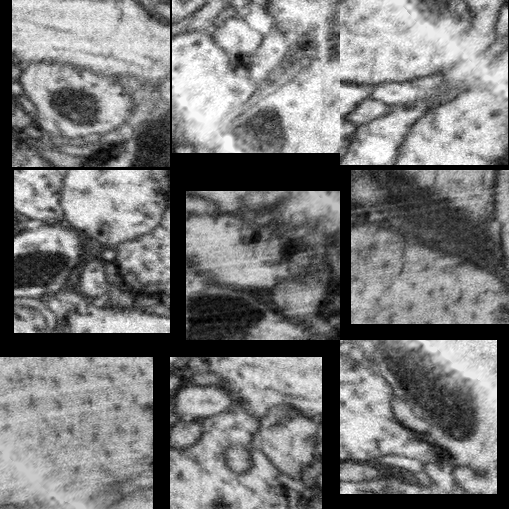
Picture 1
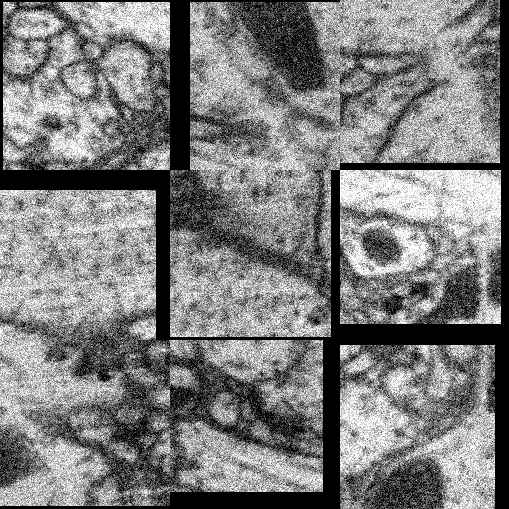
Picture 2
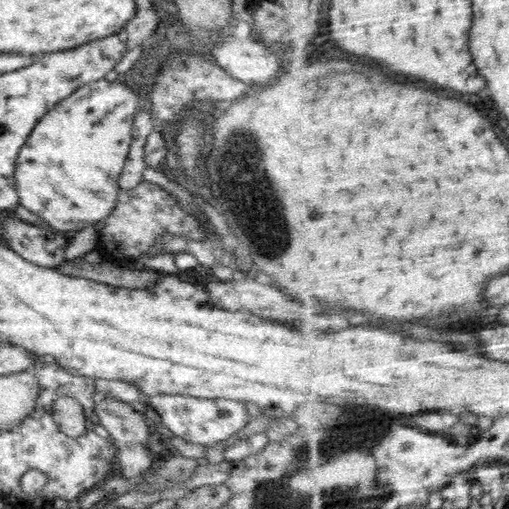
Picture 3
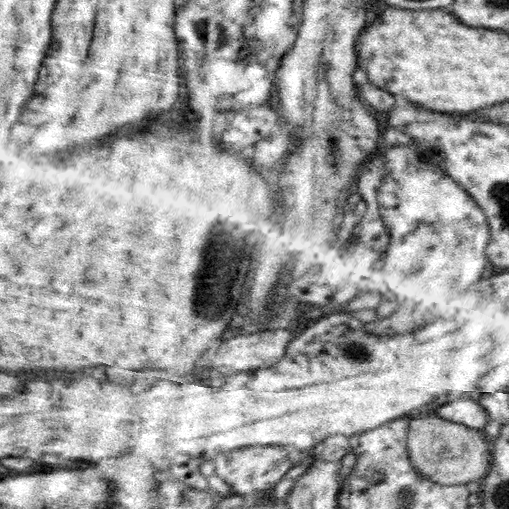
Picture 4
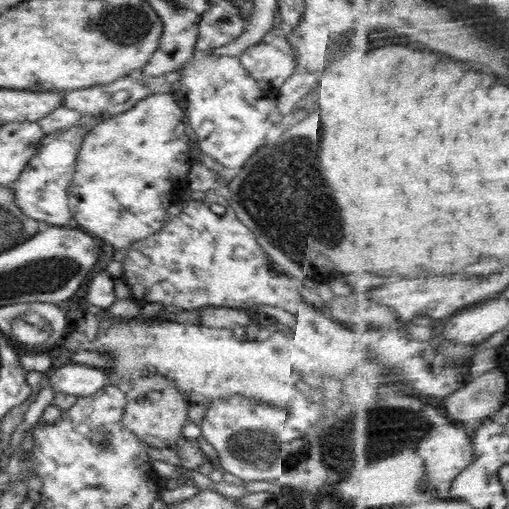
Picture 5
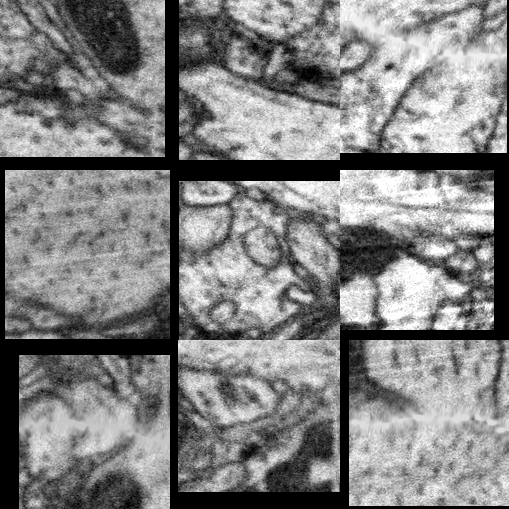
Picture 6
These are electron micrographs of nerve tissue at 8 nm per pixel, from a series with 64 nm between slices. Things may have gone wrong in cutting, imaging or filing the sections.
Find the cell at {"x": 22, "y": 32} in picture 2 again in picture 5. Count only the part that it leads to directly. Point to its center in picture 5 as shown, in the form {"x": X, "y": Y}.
{"x": 77, "y": 380}

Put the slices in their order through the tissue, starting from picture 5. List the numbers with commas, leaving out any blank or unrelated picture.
5, 1, 2, 6, 3, 4

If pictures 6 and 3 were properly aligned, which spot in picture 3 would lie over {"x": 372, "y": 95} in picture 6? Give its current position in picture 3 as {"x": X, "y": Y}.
{"x": 4, "y": 122}

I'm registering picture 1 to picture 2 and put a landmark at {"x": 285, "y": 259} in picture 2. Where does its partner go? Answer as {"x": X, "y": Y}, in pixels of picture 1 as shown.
{"x": 468, "y": 257}

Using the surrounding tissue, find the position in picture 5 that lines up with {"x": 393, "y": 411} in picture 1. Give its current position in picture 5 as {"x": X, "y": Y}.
{"x": 256, "y": 258}

